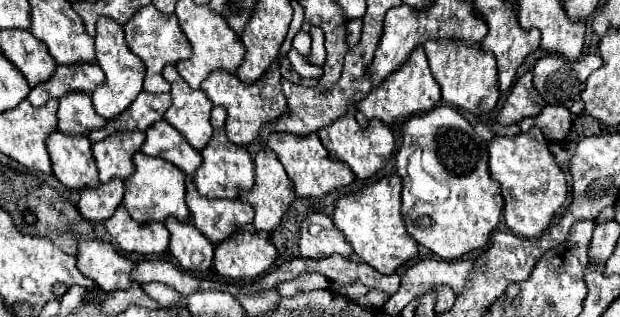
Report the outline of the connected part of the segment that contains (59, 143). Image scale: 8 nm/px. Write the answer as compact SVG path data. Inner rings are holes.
M54 129L46 141L52 159L52 171L68 189L94 187L98 183L98 169L92 157L92 143L88 137L64 137Z

